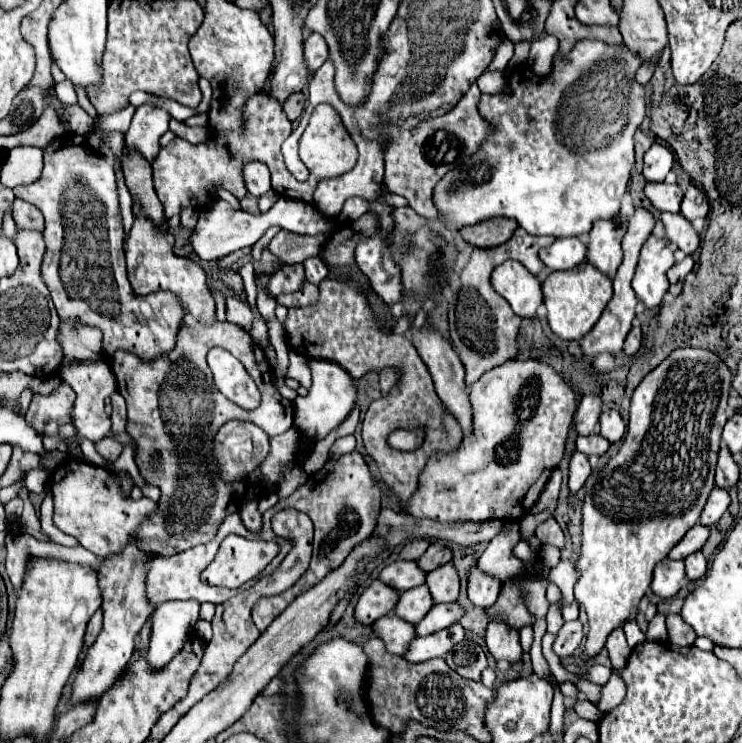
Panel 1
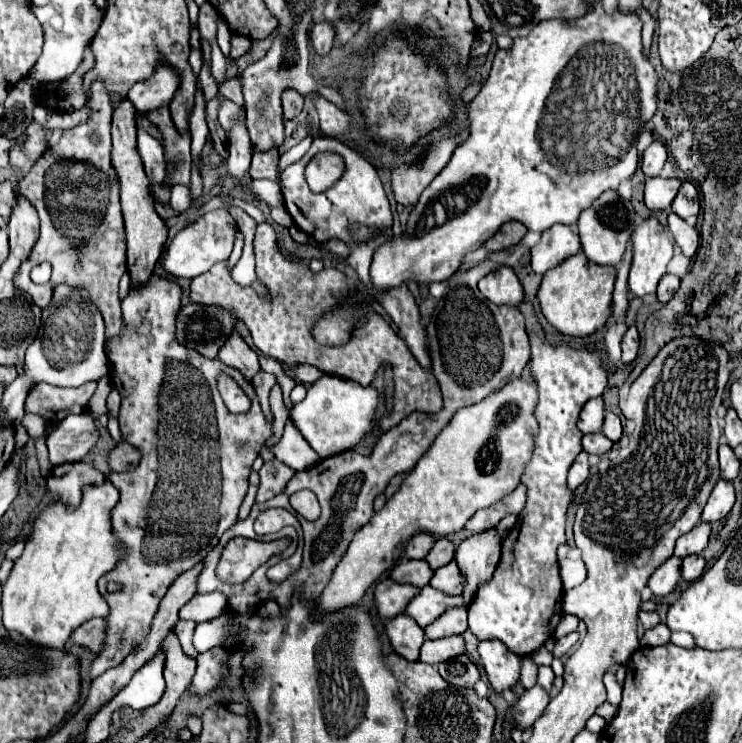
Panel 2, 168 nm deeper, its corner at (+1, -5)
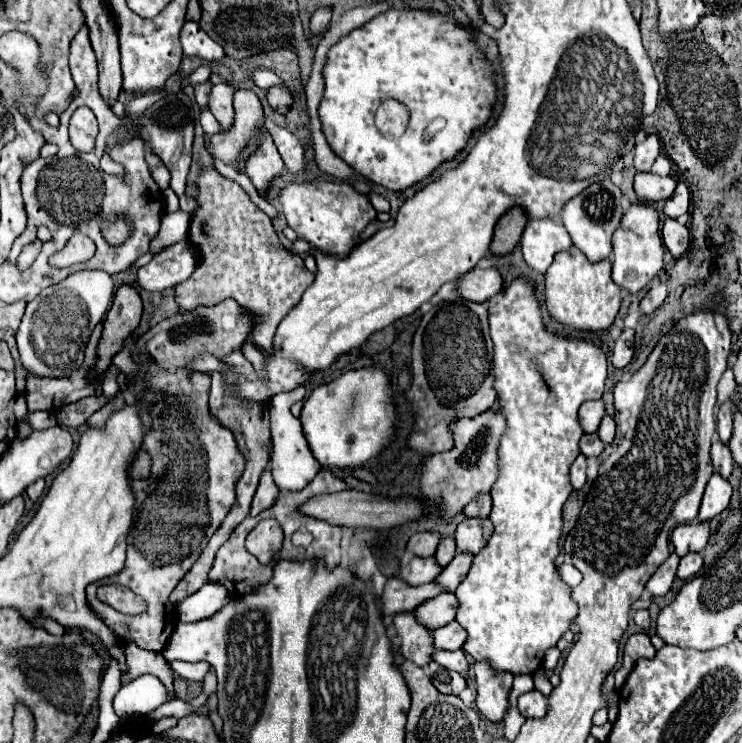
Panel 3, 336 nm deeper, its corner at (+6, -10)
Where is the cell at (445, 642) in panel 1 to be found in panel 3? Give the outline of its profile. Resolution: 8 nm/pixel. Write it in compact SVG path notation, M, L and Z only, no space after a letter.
M434 649L430 659L436 661L436 663L440 663L446 669L462 671L462 675L468 673L468 661L466 661L462 649L458 649L458 651L438 651L438 649Z

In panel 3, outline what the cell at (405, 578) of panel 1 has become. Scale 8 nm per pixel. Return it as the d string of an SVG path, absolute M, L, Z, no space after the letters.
M414 557L400 569L400 579L406 581L408 585L424 585L424 583L432 583L440 571L442 569L434 561L434 557L428 559Z

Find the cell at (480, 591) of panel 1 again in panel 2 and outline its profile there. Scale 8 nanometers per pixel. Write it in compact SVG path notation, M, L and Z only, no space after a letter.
M497 528L473 534L457 546L455 560L465 576L463 598L467 604L473 600L477 586L493 576L493 570L499 562L499 554L501 554L501 538Z

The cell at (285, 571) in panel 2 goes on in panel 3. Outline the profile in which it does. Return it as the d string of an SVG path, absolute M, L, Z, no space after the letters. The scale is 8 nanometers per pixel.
M262 519L252 533L248 533L246 537L246 549L258 557L258 561L262 565L268 565L274 555L280 553L282 549L282 527L280 523L276 523L276 519Z

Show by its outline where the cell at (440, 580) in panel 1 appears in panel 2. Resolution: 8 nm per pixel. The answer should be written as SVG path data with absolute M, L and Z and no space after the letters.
M449 562L447 566L443 568L437 568L431 582L429 582L433 588L445 592L445 594L461 594L463 592L463 574L459 572L459 566L457 562Z

